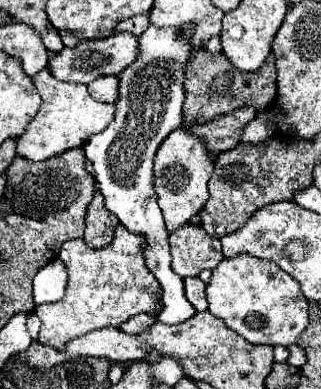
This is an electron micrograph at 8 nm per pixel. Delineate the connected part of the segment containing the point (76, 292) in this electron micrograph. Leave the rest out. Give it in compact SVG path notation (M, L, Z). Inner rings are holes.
M125 226L115 228L115 238L111 246L89 250L83 240L69 240L61 246L59 258L65 262L69 272L69 284L65 296L55 304L41 304L35 308L35 314L41 320L41 330L37 342L45 346L53 346L57 350L65 350L67 342L73 338L81 338L93 330L101 330L105 326L119 328L129 318L143 314L149 310L153 318L159 316L161 302L161 286L155 274L145 264L145 238L141 234L129 234Z

